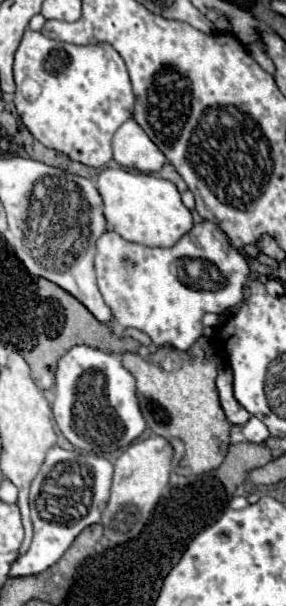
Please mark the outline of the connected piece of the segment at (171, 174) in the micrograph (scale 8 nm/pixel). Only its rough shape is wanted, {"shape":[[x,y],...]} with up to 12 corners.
{"shape":[[171,164],[161,168],[159,176],[173,182],[179,192],[185,192],[183,178]]}

